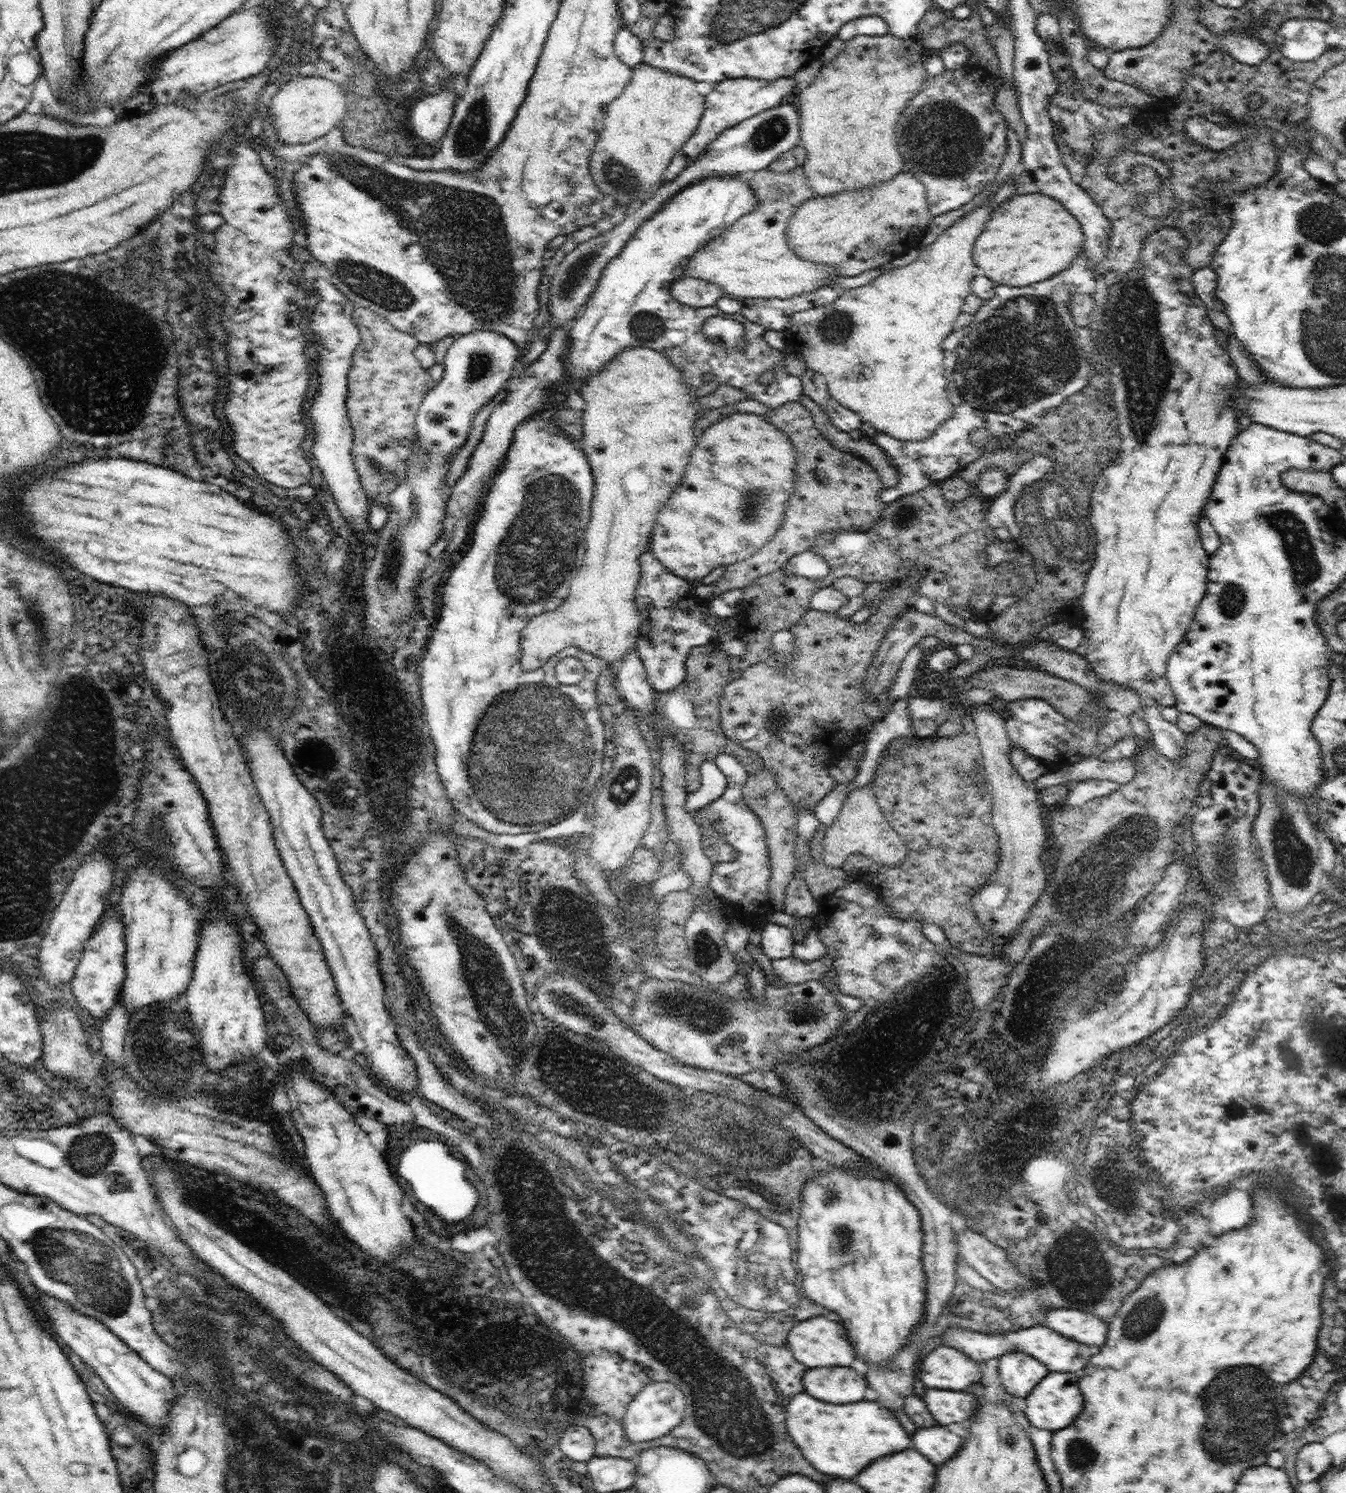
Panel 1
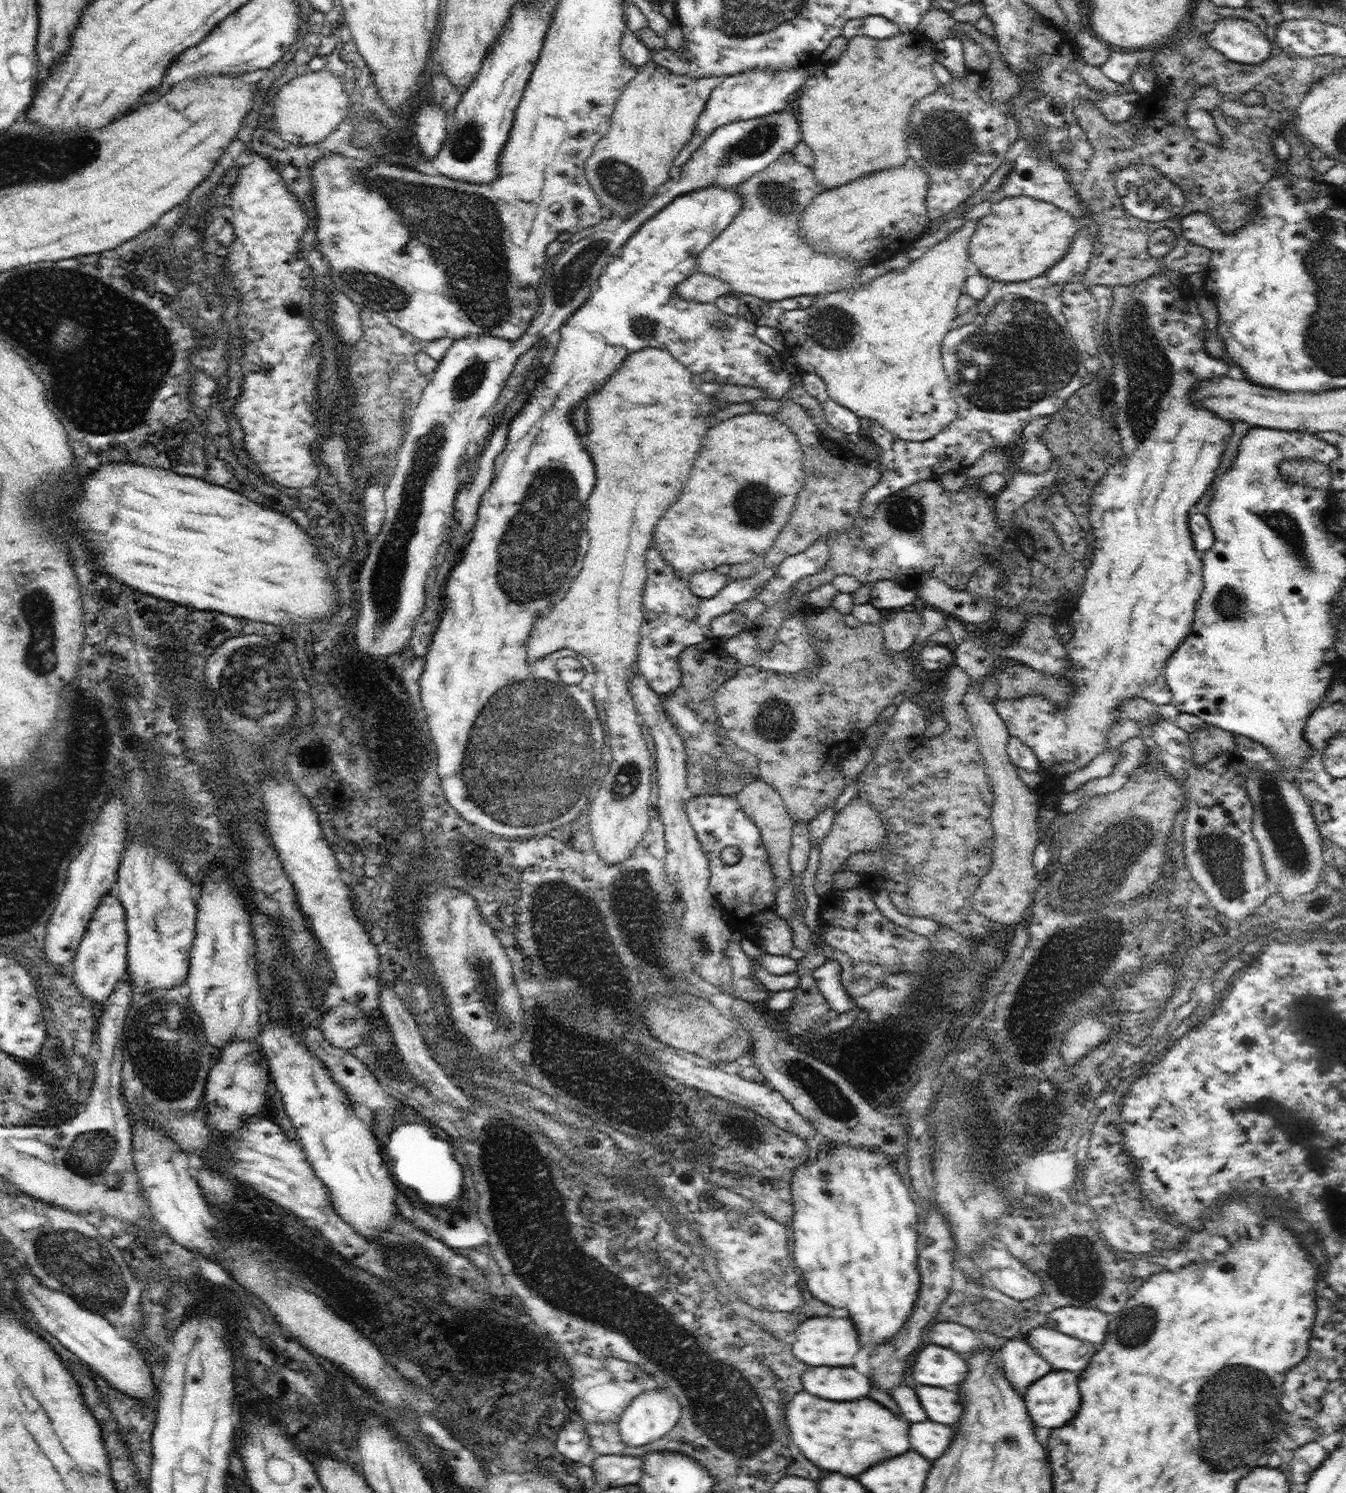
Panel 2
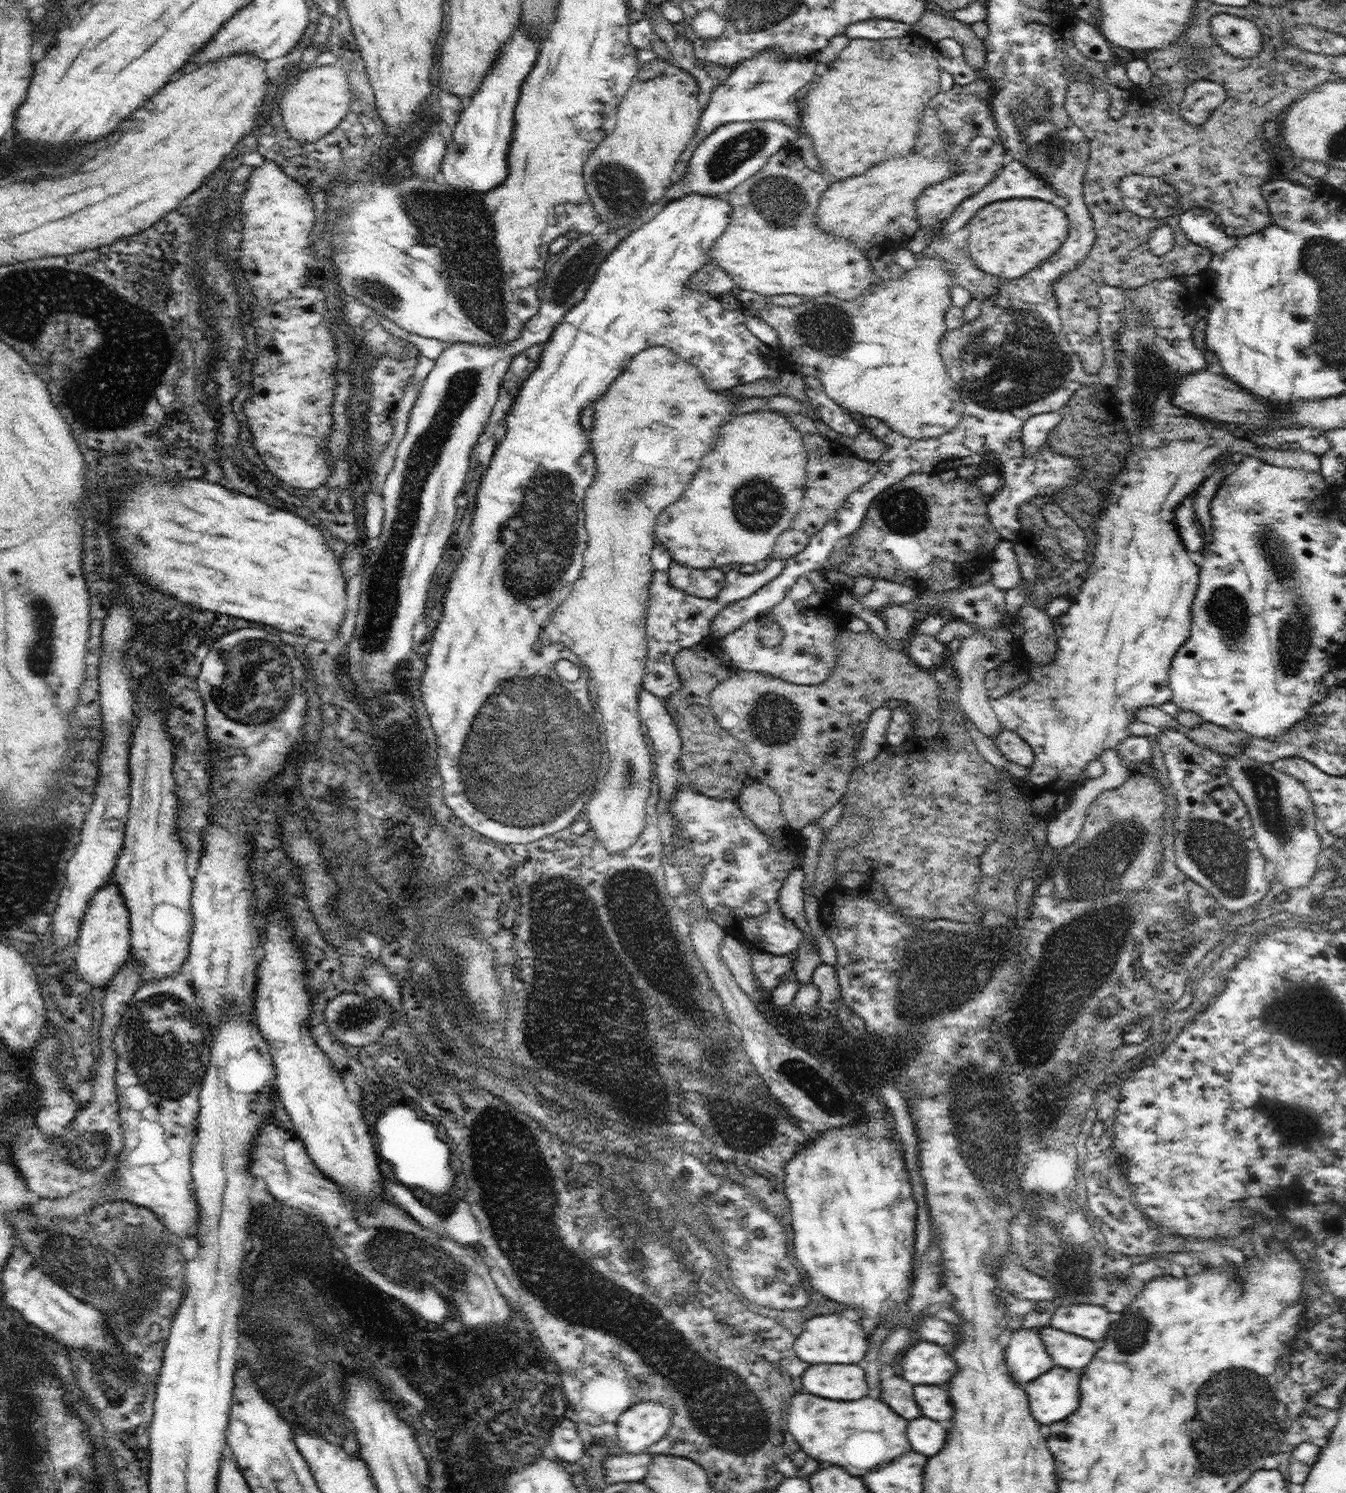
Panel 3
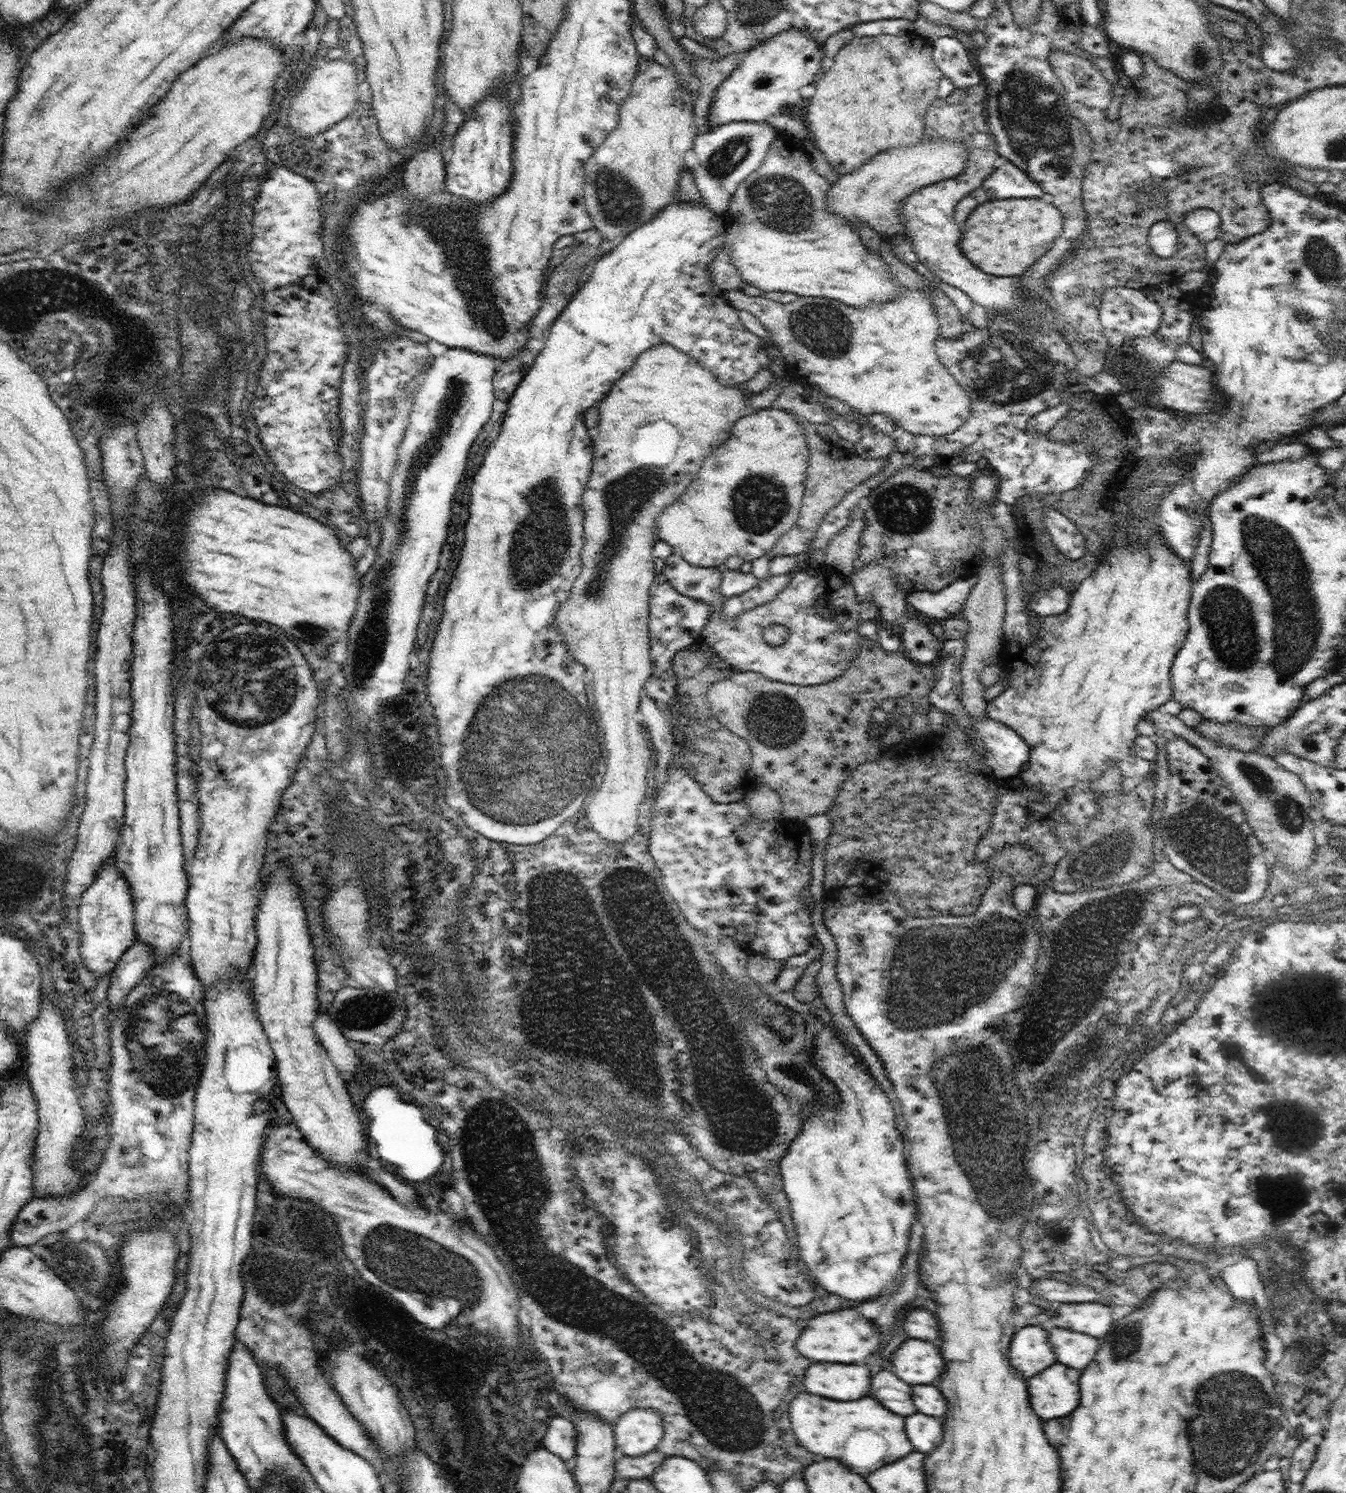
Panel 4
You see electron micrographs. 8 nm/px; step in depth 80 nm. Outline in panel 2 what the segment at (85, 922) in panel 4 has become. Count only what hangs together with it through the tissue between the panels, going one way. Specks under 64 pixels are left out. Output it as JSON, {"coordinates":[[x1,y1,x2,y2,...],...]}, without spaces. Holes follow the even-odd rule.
{"coordinates":[[104,895,94,911,85,937,78,947,73,964,73,977,80,995,98,1011,102,1003,112,995,118,983,127,977,127,929,126,913,118,898]]}

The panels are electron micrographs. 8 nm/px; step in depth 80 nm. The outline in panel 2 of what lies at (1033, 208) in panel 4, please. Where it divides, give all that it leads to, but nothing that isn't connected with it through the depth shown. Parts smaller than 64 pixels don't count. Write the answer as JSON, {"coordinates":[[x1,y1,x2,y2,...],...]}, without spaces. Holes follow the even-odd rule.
{"coordinates":[[1018,196,1018,198,1004,198,998,204,992,204,992,212,984,218,980,218,976,234,970,242,970,254,972,269,978,270,991,281,1000,282,1018,282,1018,280,1030,280,1036,278,1038,274,1044,274,1046,270,1050,270,1060,258,1066,256,1066,252,1070,250,1072,242,1077,237,1076,232,1079,228,1074,226,1074,218,1060,210,1058,206,1038,200,1038,198,1026,198,1026,196]]}

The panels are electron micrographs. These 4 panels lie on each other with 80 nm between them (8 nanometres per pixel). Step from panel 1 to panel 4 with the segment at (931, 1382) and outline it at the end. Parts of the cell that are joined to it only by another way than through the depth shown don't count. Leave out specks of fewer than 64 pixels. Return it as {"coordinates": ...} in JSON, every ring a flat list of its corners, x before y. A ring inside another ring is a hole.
{"coordinates":[[908,1338,894,1352,892,1364,896,1376,911,1385,930,1384,946,1370,940,1347,916,1338]]}

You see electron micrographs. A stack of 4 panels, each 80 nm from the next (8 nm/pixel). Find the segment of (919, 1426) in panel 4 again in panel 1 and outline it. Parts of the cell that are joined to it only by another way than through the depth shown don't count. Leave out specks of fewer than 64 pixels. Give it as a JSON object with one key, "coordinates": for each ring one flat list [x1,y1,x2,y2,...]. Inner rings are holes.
{"coordinates":[[940,1424,928,1428,917,1427,916,1432,911,1435,911,1440,910,1447,923,1454,937,1467,954,1458,965,1441]]}

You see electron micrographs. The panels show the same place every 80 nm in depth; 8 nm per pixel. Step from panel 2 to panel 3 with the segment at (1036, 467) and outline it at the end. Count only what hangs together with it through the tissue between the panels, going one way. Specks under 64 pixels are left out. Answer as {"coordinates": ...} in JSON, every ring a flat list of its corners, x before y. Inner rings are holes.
{"coordinates":[[1066,408,1056,409,1048,413,1032,416,1023,424,1022,441,1026,447,1027,456,1033,454,1047,444,1051,430,1061,421]]}

